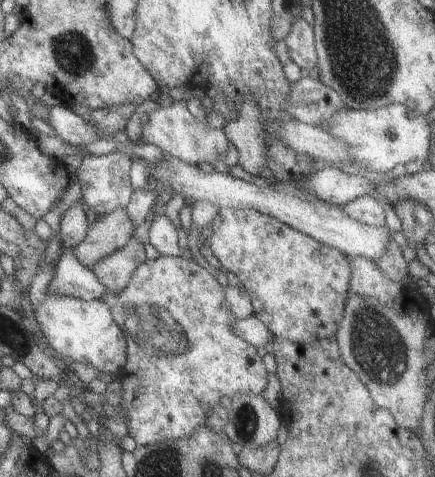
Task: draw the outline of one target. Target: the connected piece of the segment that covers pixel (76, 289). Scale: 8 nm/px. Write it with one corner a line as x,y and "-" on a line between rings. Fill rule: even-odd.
63,248
54,271
54,277
50,280
47,290
56,294
92,300
98,299
98,296
106,296
109,292
108,288
100,284
92,270
88,270
76,260
71,248

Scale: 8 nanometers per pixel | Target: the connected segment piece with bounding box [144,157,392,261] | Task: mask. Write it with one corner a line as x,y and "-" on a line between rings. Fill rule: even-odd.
162,158
156,162
144,162
150,178
158,184
158,190
170,188
172,192
182,194
186,202
198,202
206,200
214,206
234,207
241,209
254,209
261,213
273,216
283,222
285,226
291,226
303,232
320,244
331,246
347,256
364,256
375,260
386,250
392,236
385,225
370,226
364,222
358,222
350,218
341,208
336,205
324,204
319,201
303,200
294,194
282,191
274,191
266,187
249,183
232,175
222,174
218,171
206,172
198,166
190,166
177,158

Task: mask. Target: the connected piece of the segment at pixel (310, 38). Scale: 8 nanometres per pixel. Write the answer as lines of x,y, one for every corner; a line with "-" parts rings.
302,15
296,20
292,20
292,28
288,36
284,38
290,58
302,70
312,71
317,66
317,52
314,40
314,31

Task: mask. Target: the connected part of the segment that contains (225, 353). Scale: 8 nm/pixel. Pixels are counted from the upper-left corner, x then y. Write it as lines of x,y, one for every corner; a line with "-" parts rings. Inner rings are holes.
160,255
155,260
146,259
130,276
130,282
128,282
126,288
115,296
111,305
111,317
114,322
122,328
125,332
127,342
127,356
126,364
122,366
122,370
119,371
116,376
120,379
122,384
122,402
118,406
119,410
124,412
124,420
126,426
128,426
128,435
136,441
137,446
146,446
146,444
154,444
154,442
160,442
167,438
172,440
178,440
179,438
188,438
194,434
194,430
198,426
206,426
206,414
210,412
212,406
223,405
228,402
229,397
234,394
248,394
248,396
260,396
266,386
268,386
268,371
264,366
263,358
259,356
257,348
244,342
238,334
234,334
232,330
232,324
238,322
238,318
234,314
230,314
228,306
224,304
224,292
226,292
224,286
222,286
214,276
208,272
208,270
200,266
194,259
187,259
178,256
166,256

